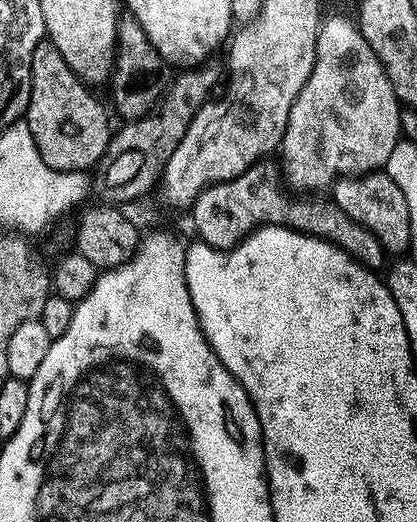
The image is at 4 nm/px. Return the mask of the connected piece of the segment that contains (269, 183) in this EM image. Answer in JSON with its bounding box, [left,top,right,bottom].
[191,160,387,271]

